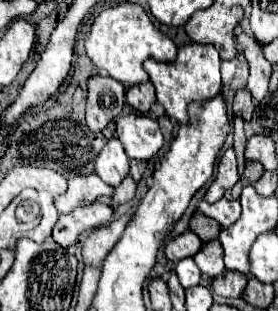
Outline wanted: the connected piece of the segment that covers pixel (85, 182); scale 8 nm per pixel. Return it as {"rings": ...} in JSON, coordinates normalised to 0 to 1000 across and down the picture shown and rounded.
{"rings":[[[342,556],[327,563],[277,563],[241,582],[241,614],[198,640],[198,666],[212,685],[241,685],[248,672],[270,672],[277,659],[320,659],[349,633],[406,627],[406,601],[392,601],[378,582],[363,582]]]}

